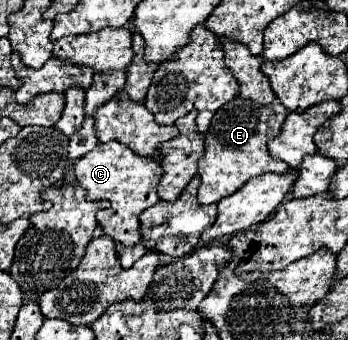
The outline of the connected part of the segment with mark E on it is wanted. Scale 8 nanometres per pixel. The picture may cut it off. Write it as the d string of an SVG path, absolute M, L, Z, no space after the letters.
M235 97L223 105L211 119L211 127L205 133L205 155L199 161L201 185L197 201L201 205L219 203L223 197L233 195L249 179L263 173L287 173L289 165L273 159L267 151L267 143L281 133L287 109L275 101L273 105L257 105L249 99Z

